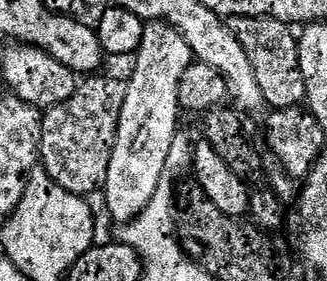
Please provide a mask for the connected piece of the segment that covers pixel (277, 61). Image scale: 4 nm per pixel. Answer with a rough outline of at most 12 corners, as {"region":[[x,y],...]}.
{"region":[[244,18],[237,38],[264,104],[306,100],[298,38],[281,21]]}

